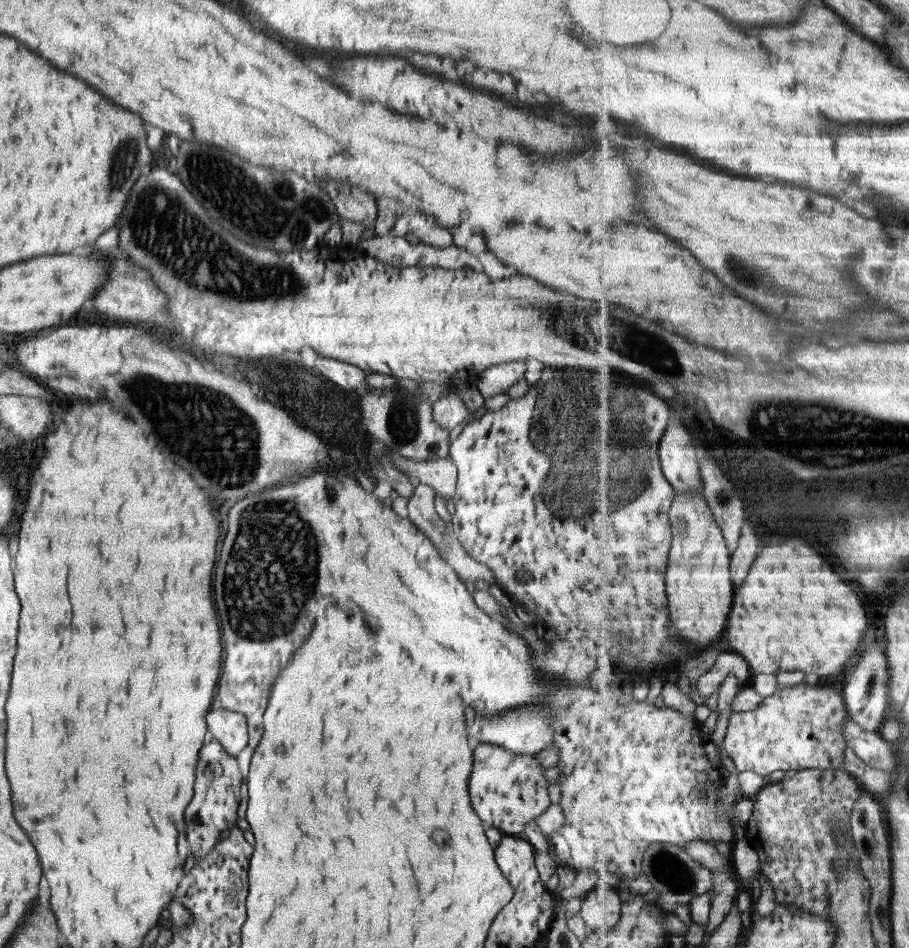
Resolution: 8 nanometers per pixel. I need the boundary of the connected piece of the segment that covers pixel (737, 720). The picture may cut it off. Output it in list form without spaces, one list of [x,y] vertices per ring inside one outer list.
[[[803,681],[792,688],[784,688],[778,694],[770,696],[758,710],[735,712],[730,719],[725,748],[741,771],[754,770],[758,774],[770,776],[776,770],[806,770],[822,768],[836,770],[845,768],[846,751],[850,747],[845,737],[846,722],[852,720],[850,710],[843,693],[826,690],[819,686],[810,686]]]

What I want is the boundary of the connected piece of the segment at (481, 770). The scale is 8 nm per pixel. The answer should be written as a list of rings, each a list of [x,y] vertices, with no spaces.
[[[480,743],[473,750],[474,772],[470,776],[470,798],[485,828],[499,828],[509,834],[524,832],[527,824],[550,806],[544,767],[533,755],[519,755],[504,747]]]

